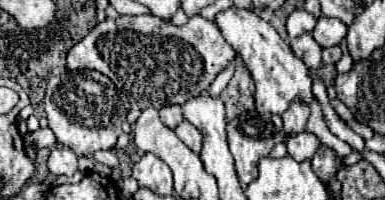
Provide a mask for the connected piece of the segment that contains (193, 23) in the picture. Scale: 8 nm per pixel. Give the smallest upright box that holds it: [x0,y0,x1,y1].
[68,16,236,110]

